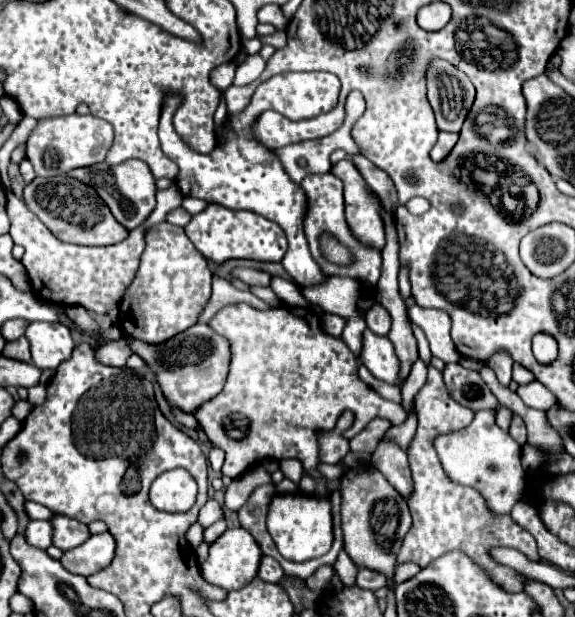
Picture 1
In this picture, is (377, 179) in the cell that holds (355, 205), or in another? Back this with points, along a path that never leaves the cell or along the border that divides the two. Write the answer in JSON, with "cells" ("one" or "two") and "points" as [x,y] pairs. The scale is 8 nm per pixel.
{"cells":"two","points":[[350,156],[355,169],[358,169],[369,189],[379,197],[382,206]]}

